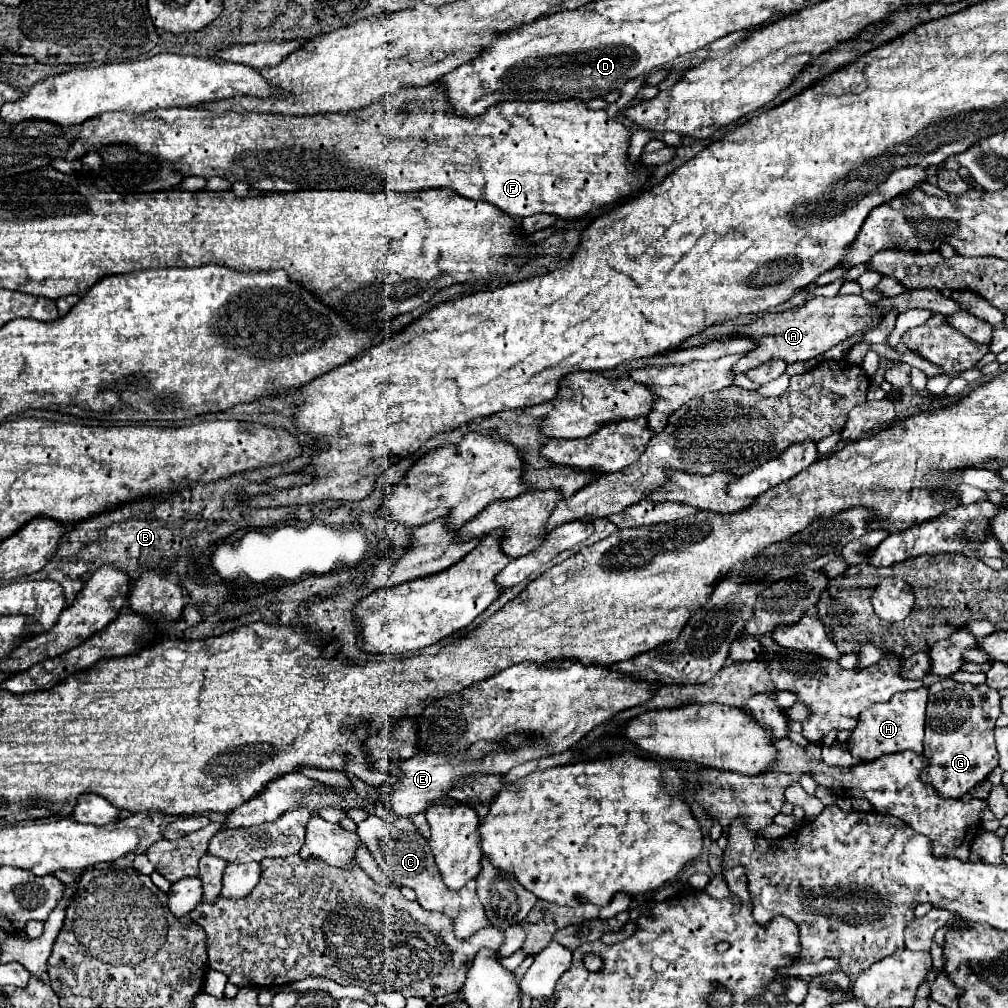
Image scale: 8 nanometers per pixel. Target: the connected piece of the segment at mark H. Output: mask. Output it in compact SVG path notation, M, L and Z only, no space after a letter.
M920 687L914 691L904 691L896 693L892 701L886 701L882 705L872 705L866 709L860 719L856 729L846 741L848 751L862 759L864 763L874 761L880 755L886 753L898 753L898 751L914 751L922 753L922 741L924 741L924 717L926 717L926 701L928 701L928 689Z

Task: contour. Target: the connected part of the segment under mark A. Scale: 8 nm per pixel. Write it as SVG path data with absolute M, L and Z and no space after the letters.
M836 295L836 297L816 297L808 301L804 307L788 309L782 313L766 313L754 321L740 325L734 337L750 339L756 347L748 351L732 369L732 373L746 373L770 359L782 359L788 365L794 361L808 361L824 351L832 349L840 341L852 337L860 329L878 327L882 317L870 309L870 303L860 295Z

